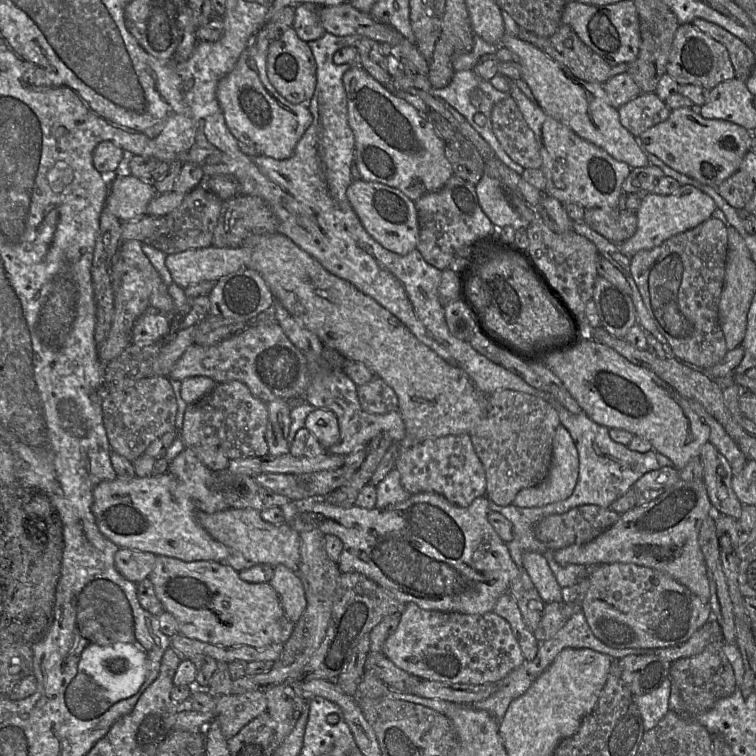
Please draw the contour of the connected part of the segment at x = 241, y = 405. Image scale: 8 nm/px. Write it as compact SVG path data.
M239 381L217 383L208 395L185 409L180 440L212 471L225 470L234 459L261 457L269 454L265 438L266 402L255 397Z

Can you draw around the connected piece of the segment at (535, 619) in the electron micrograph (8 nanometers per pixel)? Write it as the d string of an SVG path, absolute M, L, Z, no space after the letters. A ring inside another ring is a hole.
M519 569L508 590L515 597L526 626L533 632L541 620L545 602L524 569Z

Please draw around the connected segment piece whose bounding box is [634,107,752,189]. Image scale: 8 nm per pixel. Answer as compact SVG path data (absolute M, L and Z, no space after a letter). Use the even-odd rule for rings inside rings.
M696 107L672 110L669 117L634 136L637 145L679 173L716 189L739 168L750 149L752 133L733 122L702 117Z

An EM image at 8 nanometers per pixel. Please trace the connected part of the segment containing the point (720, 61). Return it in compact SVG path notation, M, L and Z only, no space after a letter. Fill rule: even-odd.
M691 24L678 25L673 35L665 73L671 76L679 85L699 85L708 90L721 82L736 78L726 48Z

